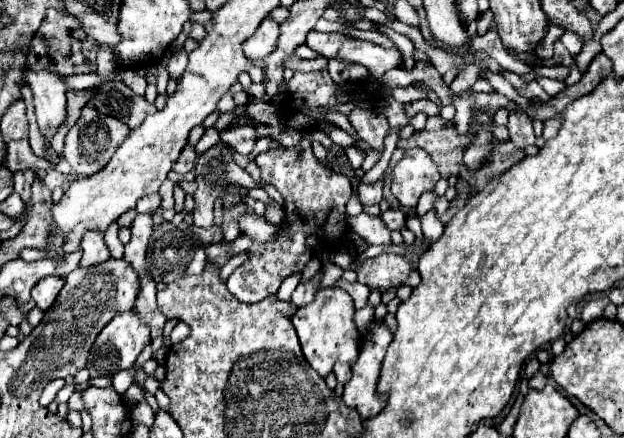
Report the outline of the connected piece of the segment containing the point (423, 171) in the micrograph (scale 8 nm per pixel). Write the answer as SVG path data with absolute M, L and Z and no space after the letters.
M410 149L394 167L392 195L402 207L416 207L424 191L432 191L440 173L424 149Z

